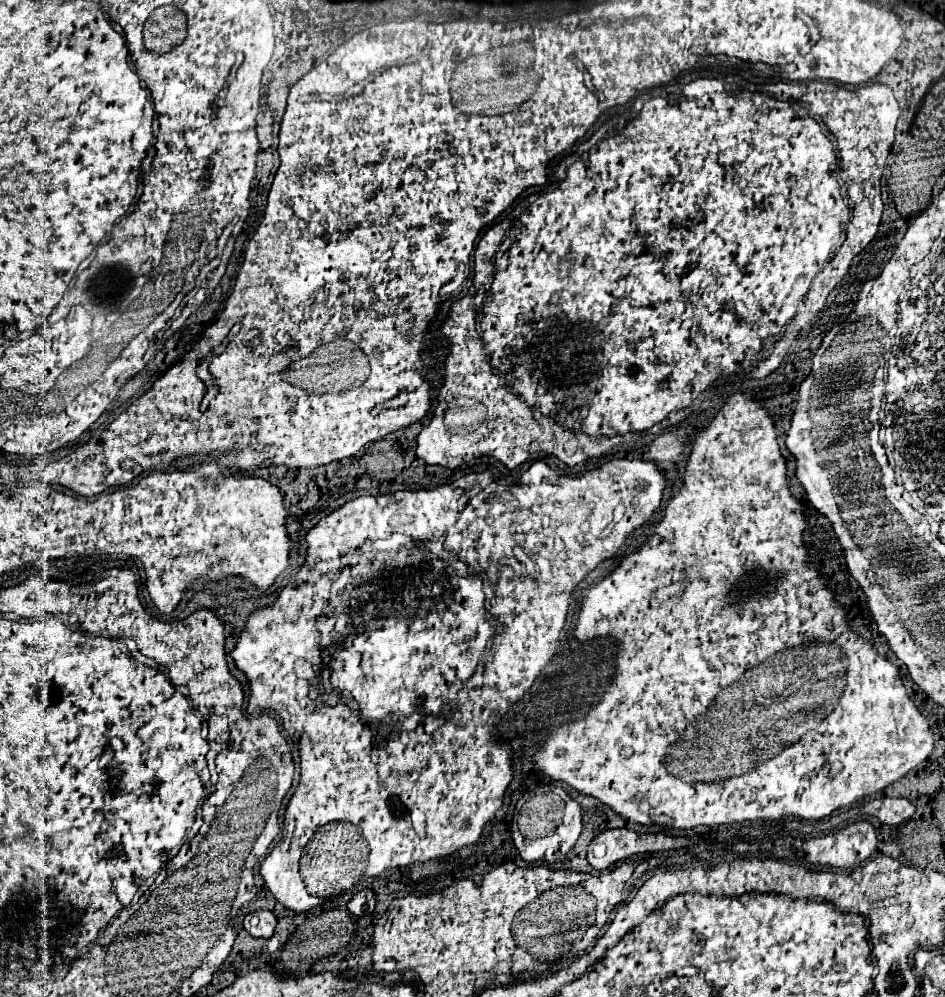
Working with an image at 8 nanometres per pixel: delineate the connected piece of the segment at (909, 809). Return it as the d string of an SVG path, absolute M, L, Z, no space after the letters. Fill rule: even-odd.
M883 797L869 801L863 807L863 813L877 817L885 825L896 827L912 818L915 805L905 797Z

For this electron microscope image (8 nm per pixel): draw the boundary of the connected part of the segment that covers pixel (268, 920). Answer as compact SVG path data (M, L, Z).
M269 909L249 913L245 915L245 921L243 921L245 931L251 933L253 937L271 937L275 925L277 925L277 917Z

